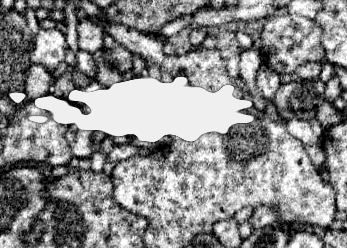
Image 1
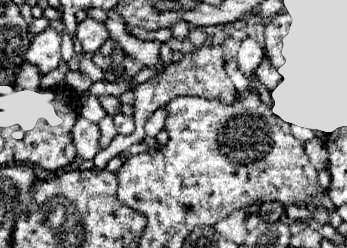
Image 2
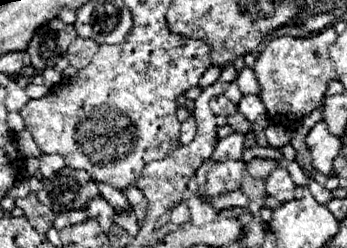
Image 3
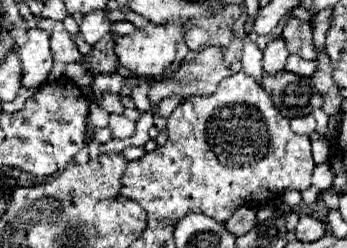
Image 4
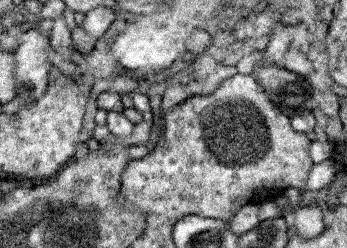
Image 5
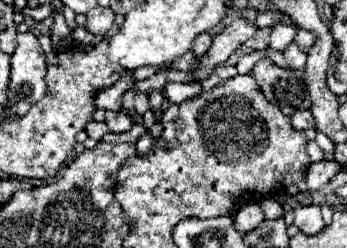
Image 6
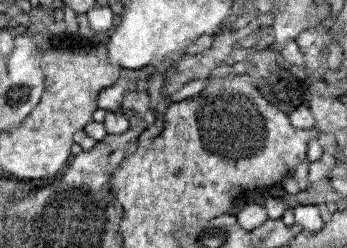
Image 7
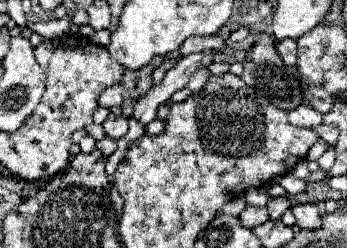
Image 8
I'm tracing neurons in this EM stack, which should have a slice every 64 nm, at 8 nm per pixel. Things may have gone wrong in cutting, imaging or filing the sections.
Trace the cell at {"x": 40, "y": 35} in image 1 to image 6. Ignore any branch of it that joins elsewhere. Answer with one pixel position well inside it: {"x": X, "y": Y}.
{"x": 27, "y": 86}

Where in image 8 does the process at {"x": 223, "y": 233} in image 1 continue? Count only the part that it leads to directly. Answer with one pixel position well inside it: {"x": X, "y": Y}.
{"x": 251, "y": 217}

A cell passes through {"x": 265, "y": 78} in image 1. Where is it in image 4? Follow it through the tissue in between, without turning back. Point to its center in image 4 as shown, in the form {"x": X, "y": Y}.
{"x": 274, "y": 58}

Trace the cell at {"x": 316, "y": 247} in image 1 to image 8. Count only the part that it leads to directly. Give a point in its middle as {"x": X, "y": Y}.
{"x": 307, "y": 215}

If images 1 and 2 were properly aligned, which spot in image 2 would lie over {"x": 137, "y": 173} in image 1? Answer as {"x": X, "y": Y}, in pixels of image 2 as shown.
{"x": 137, "y": 173}

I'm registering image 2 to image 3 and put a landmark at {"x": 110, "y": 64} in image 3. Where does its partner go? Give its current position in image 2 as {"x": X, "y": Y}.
{"x": 214, "y": 202}

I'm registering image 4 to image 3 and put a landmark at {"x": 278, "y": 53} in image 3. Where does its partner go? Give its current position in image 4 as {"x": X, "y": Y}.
{"x": 52, "y": 157}

